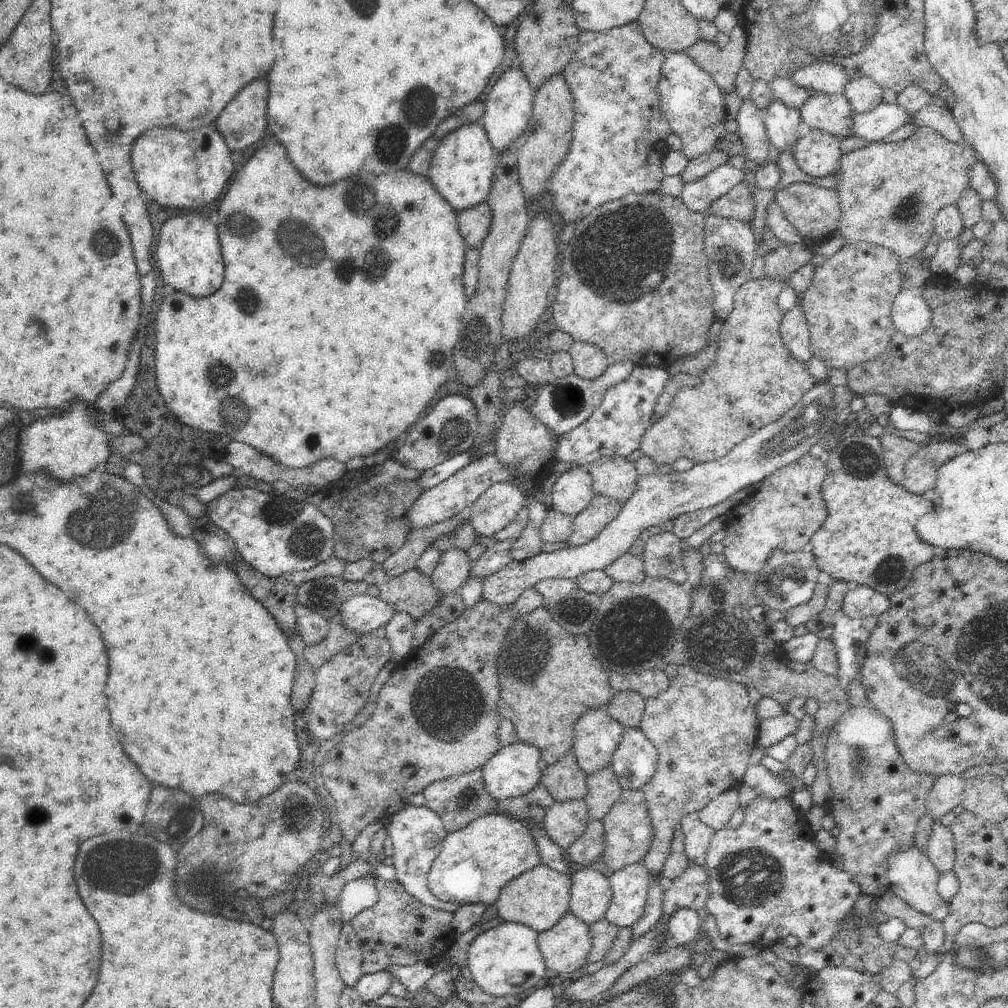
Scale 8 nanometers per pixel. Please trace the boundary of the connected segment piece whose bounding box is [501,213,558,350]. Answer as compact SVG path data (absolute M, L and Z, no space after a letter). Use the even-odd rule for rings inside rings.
M547 214L537 217L532 215L526 238L522 241L519 253L514 257L507 295L503 306L501 321L503 322L504 350L512 343L512 339L524 338L533 334L538 326L538 320L544 314L548 304L548 294L557 282L556 279L556 238L558 229L552 224ZM545 215L545 216L544 216Z

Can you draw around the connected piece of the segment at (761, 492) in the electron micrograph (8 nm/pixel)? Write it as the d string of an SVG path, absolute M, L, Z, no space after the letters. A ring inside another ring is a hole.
M809 454L801 456L796 459L796 462L791 462L769 474L751 499L742 501L728 512L727 524L723 526L726 531L722 552L725 561L740 572L758 574L776 549L785 553L802 551L804 544L812 538L827 517L827 508L821 493L826 475L825 458L815 459Z

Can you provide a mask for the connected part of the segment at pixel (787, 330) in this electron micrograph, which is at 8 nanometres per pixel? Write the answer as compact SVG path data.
M800 294L800 301L781 320L781 337L792 356L801 363L807 364L813 357L813 352L811 351L809 326L801 305L802 296L803 294Z

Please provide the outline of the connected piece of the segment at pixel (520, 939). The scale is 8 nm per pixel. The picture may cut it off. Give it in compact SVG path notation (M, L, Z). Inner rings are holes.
M503 921L498 926L487 931L481 932L469 946L467 952L467 966L470 970L471 980L474 981L486 994L503 997L512 995L518 997L518 994L534 988L542 978L545 978L547 971L543 954L538 946L539 932L531 926L517 923L514 921Z

